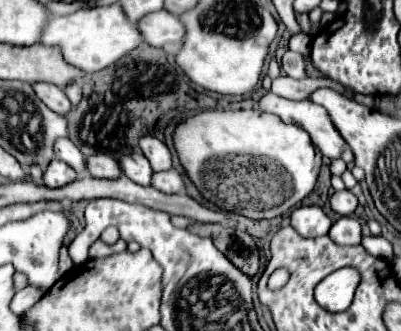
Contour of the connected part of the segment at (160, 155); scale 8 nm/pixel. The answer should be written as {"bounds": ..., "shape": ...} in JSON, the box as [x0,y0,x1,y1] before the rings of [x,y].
{"bounds":[140,135,172,171],"shape":[[[146,135],[146,137],[140,139],[140,149],[146,155],[146,159],[150,161],[154,171],[172,169],[172,155],[170,155],[168,147],[160,139],[156,139],[152,135]]]}

